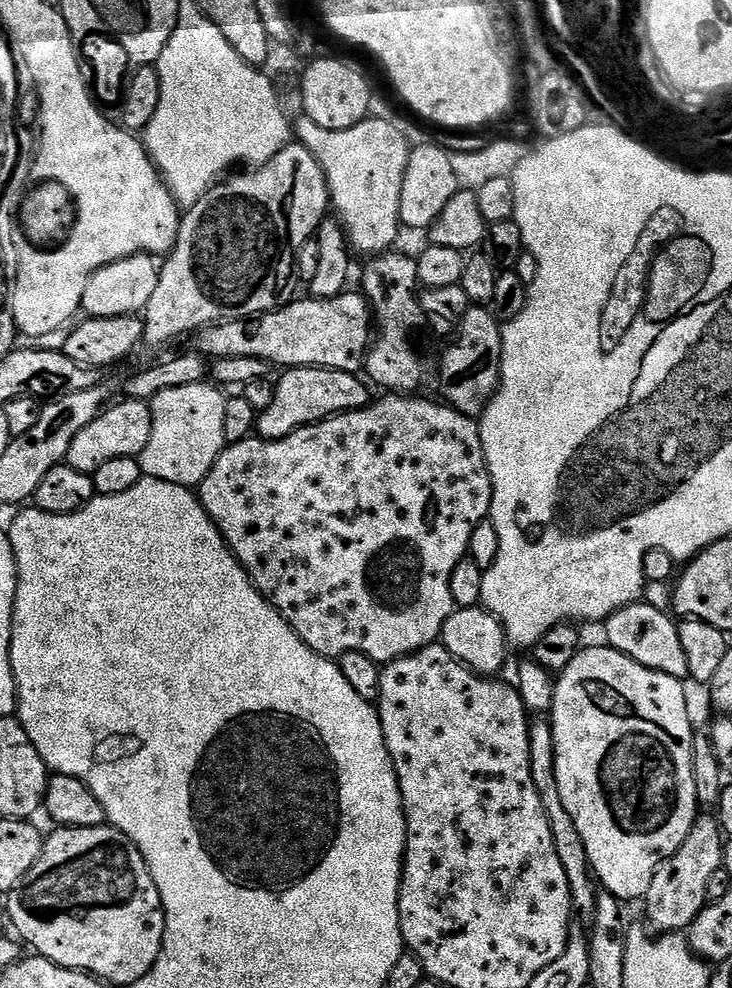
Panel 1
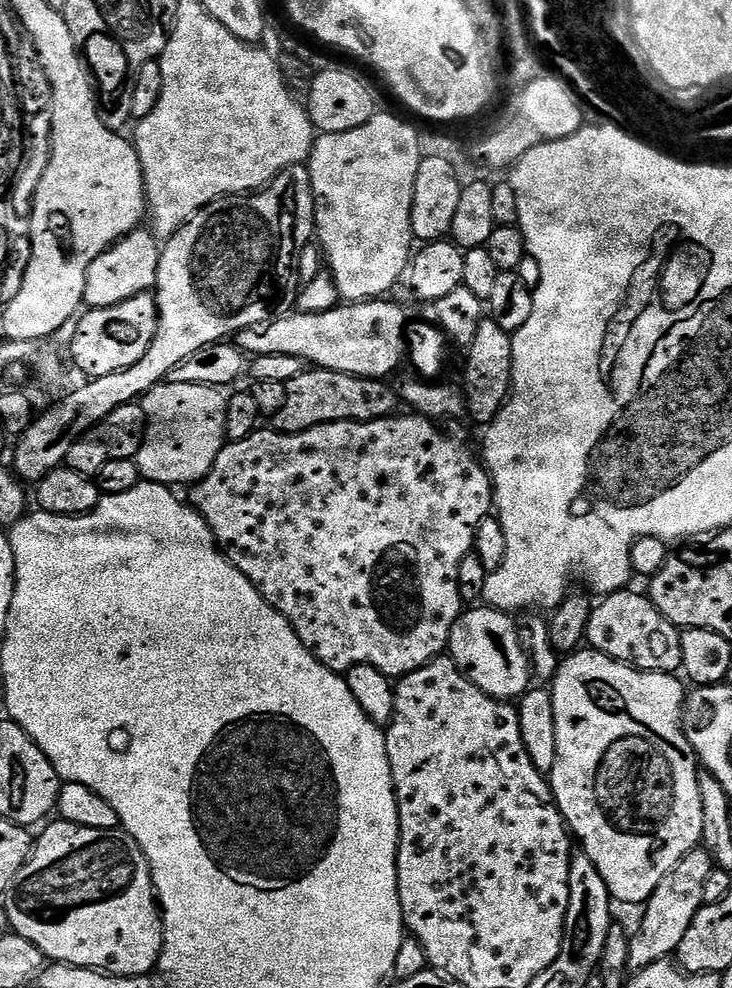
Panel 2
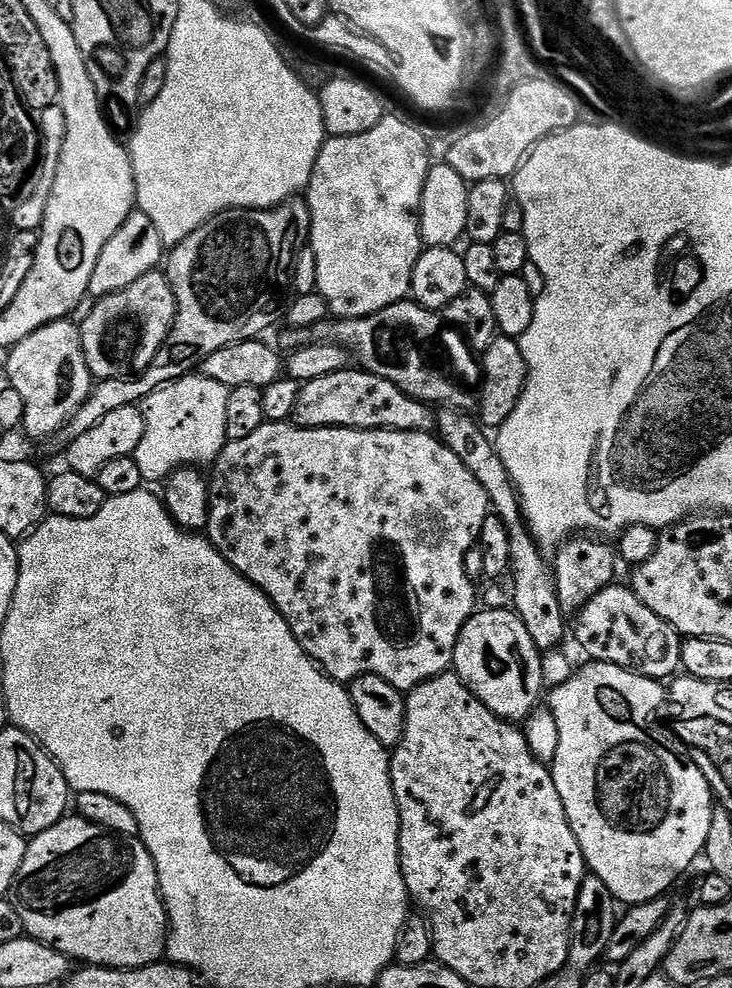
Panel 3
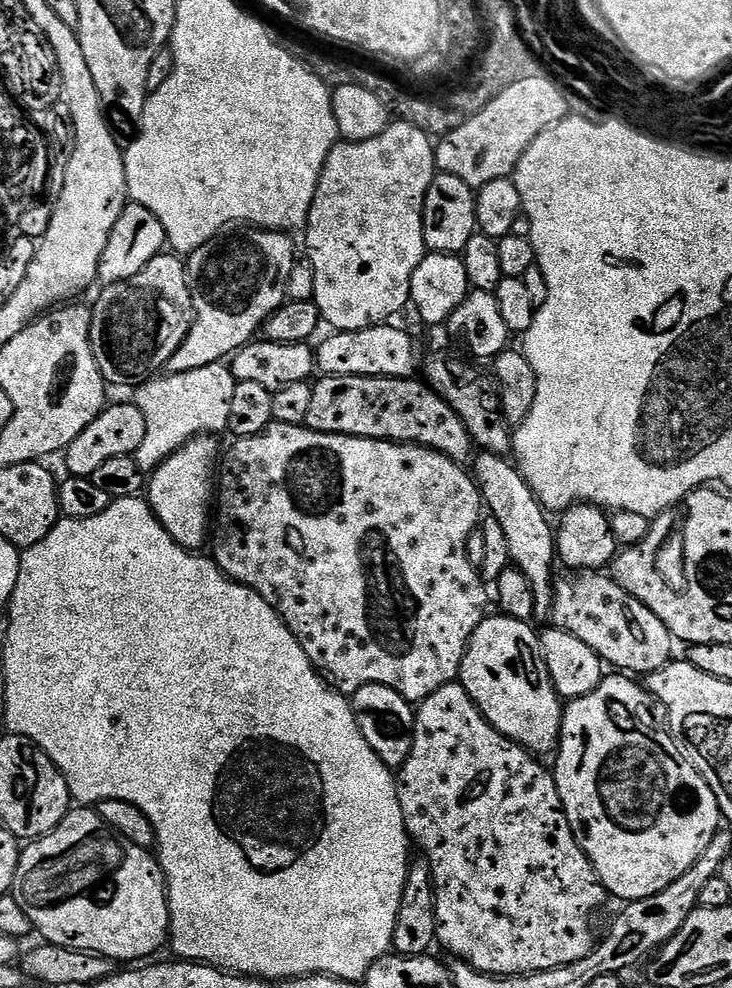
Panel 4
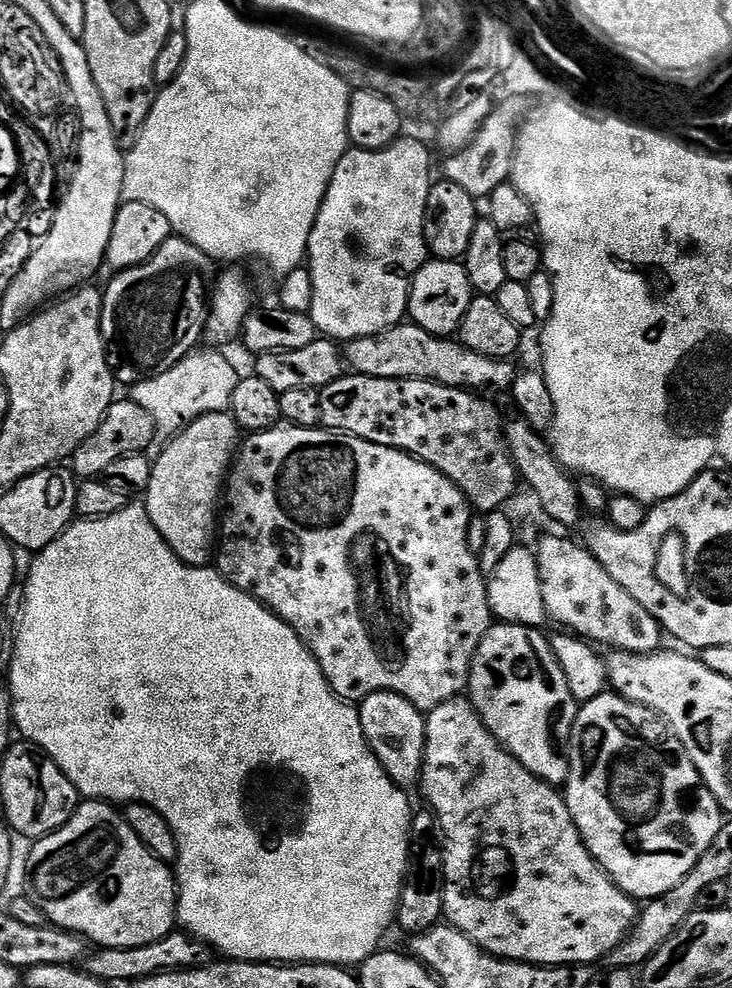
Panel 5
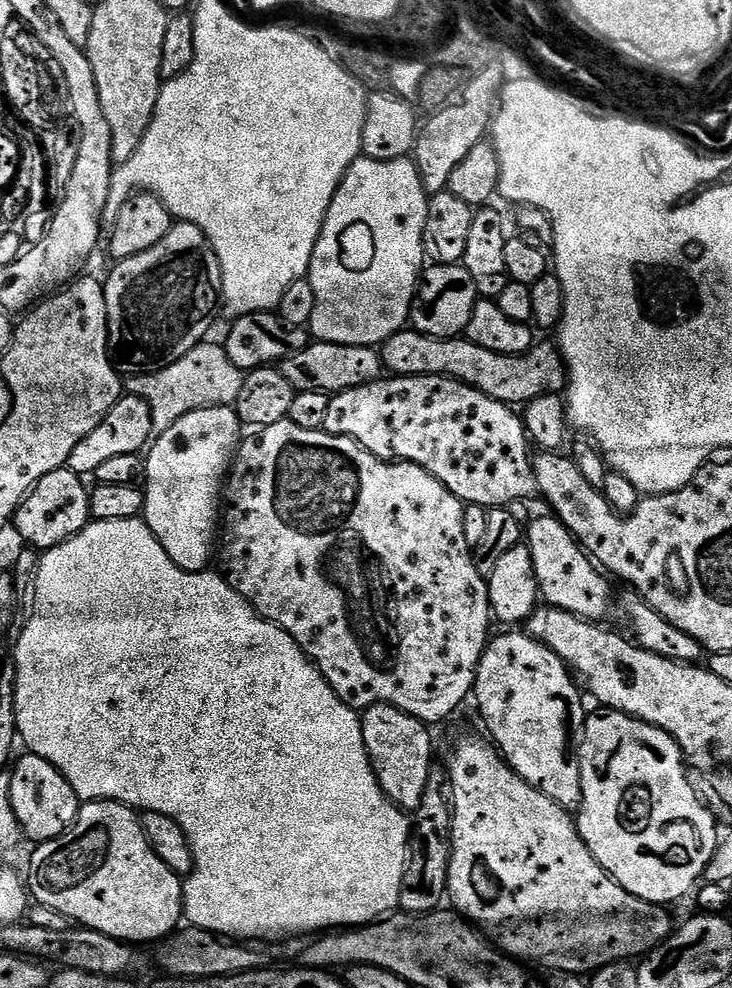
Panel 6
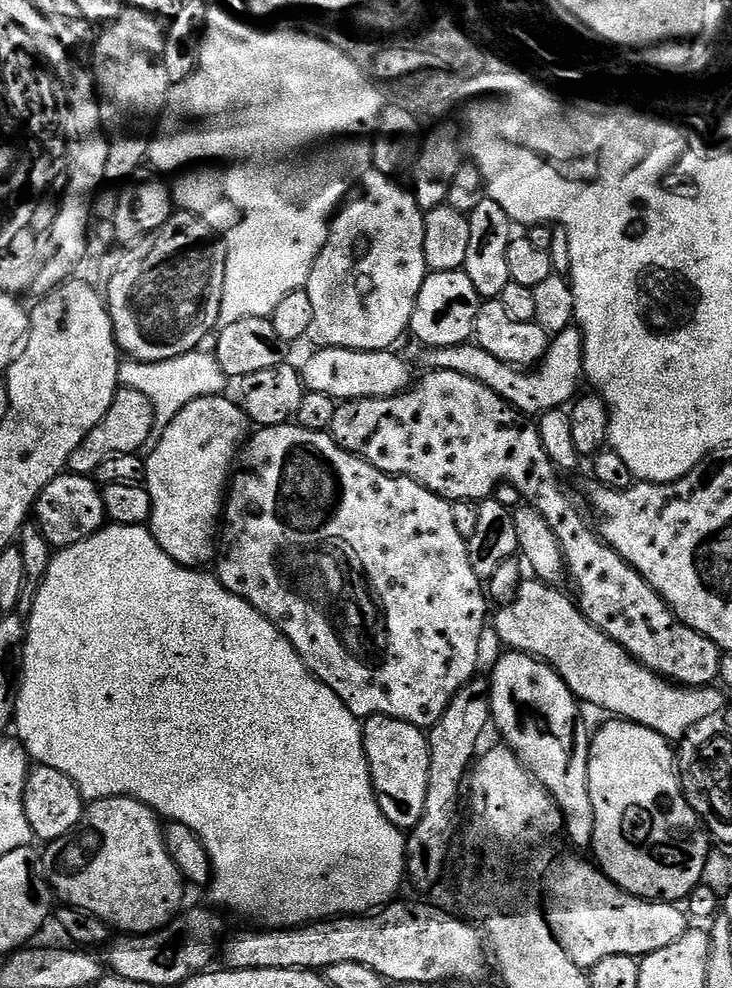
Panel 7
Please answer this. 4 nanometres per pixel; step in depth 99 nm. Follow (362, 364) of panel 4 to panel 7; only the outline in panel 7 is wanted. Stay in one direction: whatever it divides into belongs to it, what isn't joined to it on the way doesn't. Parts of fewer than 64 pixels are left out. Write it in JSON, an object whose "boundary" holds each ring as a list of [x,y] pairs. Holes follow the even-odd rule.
{"boundary":[[[576,326],[551,337],[546,354],[539,362],[538,370],[524,371],[502,362],[494,358],[494,354],[486,354],[486,350],[482,350],[475,342],[449,348],[428,348],[425,353],[423,366],[425,369],[453,372],[466,378],[474,378],[482,382],[482,386],[494,390],[494,394],[498,394],[498,398],[502,398],[511,408],[523,412],[529,418],[536,418],[543,413],[554,412],[571,405],[581,391],[580,380],[582,384],[585,379],[584,335]]]}

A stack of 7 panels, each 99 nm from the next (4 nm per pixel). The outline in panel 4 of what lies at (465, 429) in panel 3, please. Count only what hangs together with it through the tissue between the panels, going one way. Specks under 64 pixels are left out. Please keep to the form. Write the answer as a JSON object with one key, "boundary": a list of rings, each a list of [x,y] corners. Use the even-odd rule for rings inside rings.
{"boundary":[[[481,451],[475,457],[475,464],[474,479],[483,503],[505,531],[506,542],[510,542],[512,564],[525,576],[533,591],[533,617],[547,621],[551,617],[552,606],[556,603],[556,584],[552,580],[552,571],[558,568],[558,557],[553,521],[552,524],[548,521],[549,513],[540,504],[540,499],[526,482],[519,467],[509,457]]]}

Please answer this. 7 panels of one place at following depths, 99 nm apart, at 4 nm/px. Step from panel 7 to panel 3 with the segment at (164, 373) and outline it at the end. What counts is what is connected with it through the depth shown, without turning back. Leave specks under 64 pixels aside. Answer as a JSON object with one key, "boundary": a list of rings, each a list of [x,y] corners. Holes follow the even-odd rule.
{"boundary":[[[202,374],[183,376],[154,390],[142,402],[146,430],[134,454],[145,482],[167,481],[180,468],[211,466],[229,438],[226,434],[226,402],[230,389]]]}

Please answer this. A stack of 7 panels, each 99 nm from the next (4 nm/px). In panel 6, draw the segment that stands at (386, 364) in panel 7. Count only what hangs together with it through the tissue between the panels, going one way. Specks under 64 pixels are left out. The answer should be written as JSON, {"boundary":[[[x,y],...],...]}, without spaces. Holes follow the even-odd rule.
{"boundary":[[[309,343],[308,347],[290,358],[280,361],[280,373],[290,382],[297,392],[318,390],[335,394],[342,390],[350,390],[354,386],[369,384],[382,376],[382,361],[375,347],[346,346],[345,344]]]}

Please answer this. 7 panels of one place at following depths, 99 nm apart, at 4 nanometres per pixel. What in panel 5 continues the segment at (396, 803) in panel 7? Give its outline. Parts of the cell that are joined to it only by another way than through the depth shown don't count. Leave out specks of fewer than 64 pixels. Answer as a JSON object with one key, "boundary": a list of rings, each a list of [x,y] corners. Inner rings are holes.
{"boundary":[[[375,692],[359,701],[358,711],[366,742],[378,758],[382,770],[401,786],[415,785],[420,778],[424,765],[424,747],[426,746],[426,716],[415,708],[404,696],[393,692]]]}

